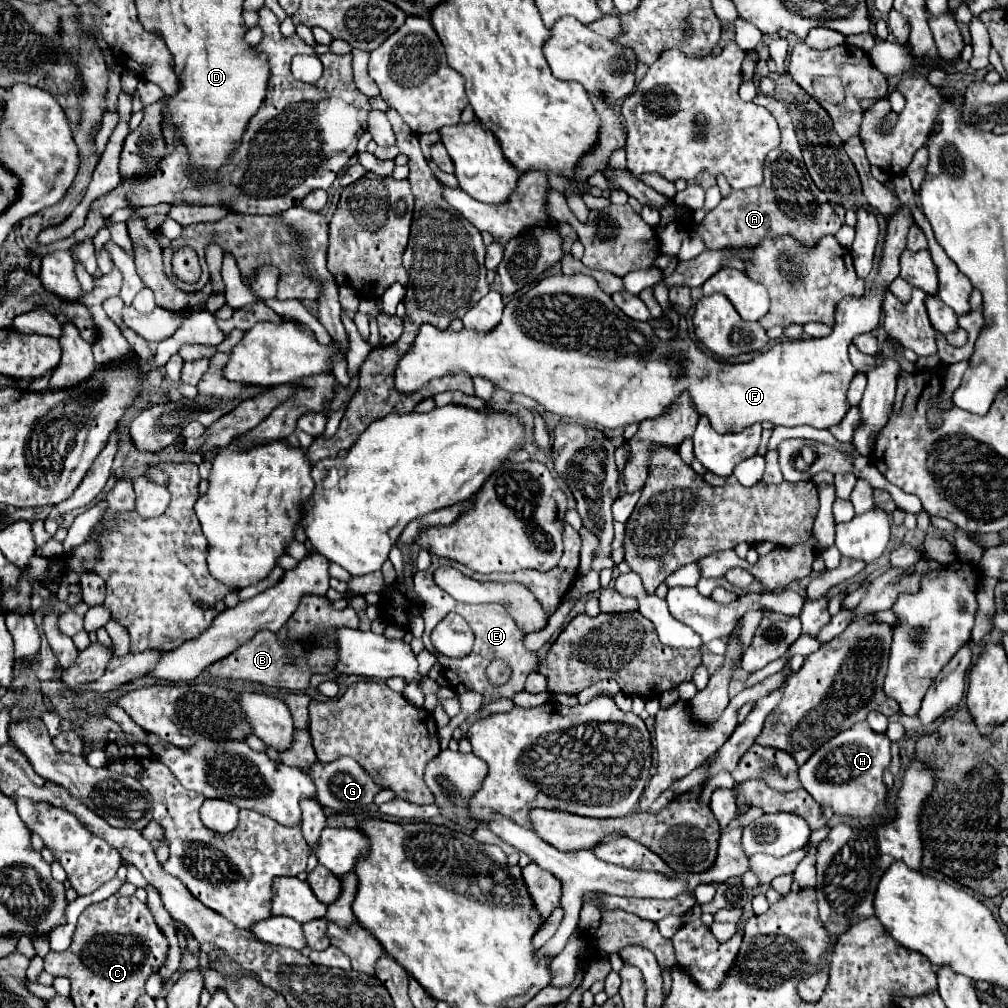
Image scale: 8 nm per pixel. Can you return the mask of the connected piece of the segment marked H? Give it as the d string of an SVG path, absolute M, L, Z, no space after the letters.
M858 722L846 732L834 736L820 746L804 766L800 766L800 782L818 804L830 804L834 814L868 818L886 810L886 786L882 774L890 764L890 740L886 734L874 732L868 722Z

